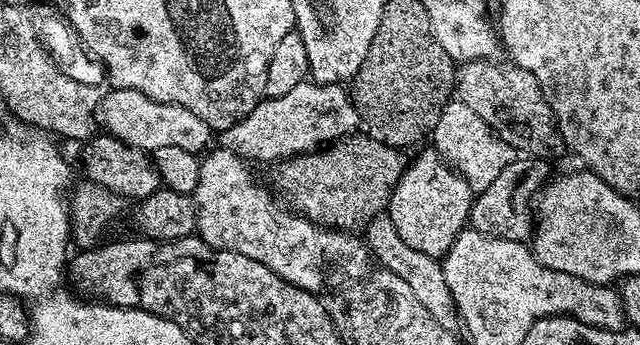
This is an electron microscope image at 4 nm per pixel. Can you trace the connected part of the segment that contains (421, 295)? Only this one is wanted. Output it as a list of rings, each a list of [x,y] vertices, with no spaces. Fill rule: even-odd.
[[[387,212],[377,215],[367,223],[363,230],[363,238],[374,261],[376,258],[379,261],[376,263],[382,269],[393,272],[393,276],[405,280],[405,284],[409,284],[409,289],[413,292],[413,296],[417,296],[417,301],[423,305],[425,312],[429,312],[429,316],[433,316],[433,320],[437,320],[437,324],[448,328],[456,325],[455,305],[451,299],[449,288],[445,284],[440,259],[430,258],[425,252],[417,252],[417,248],[412,248],[411,245],[405,244],[405,240],[401,240],[401,235],[397,232],[397,228],[393,228],[393,220],[390,213]]]

